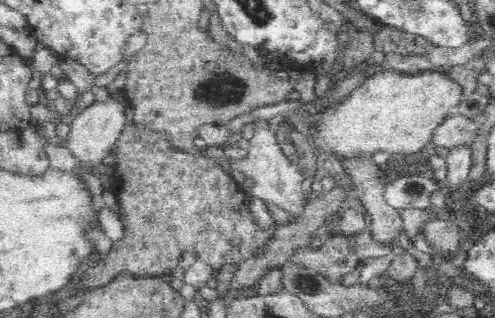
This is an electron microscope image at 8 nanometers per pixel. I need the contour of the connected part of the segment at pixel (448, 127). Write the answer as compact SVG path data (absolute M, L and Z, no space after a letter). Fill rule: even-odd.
M453 111L438 128L434 129L431 143L434 146L442 146L448 150L462 146L462 144L472 145L478 135L479 126L471 118L462 113Z

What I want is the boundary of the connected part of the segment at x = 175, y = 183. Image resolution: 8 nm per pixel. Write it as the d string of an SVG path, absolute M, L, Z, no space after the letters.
M130 121L123 128L121 135L119 136L116 144L110 148L112 154L116 154L116 159L114 160L114 167L112 173L110 174L111 179L111 190L117 197L121 211L123 212L123 221L125 222L124 236L119 241L114 241L114 247L111 248L110 252L107 252L106 259L102 263L98 263L96 266L89 268L83 275L82 279L79 281L78 290L82 288L98 288L101 286L106 286L110 281L114 280L114 277L120 272L129 272L135 277L170 277L173 273L177 272L178 262L182 258L184 252L193 252L196 257L198 257L198 262L208 263L210 270L212 270L212 276L217 278L221 274L221 268L224 266L238 266L240 263L245 263L246 260L264 258L266 252L269 251L270 244L273 240L277 238L277 228L280 228L280 224L275 222L274 228L270 230L261 230L260 226L256 224L252 217L252 212L250 212L250 201L252 198L244 192L238 183L234 180L232 175L228 175L220 165L216 163L216 159L207 158L206 156L196 156L186 152L185 148L180 148L179 143L175 140L169 138L167 132L158 132L150 128L142 128L141 125L135 124Z

